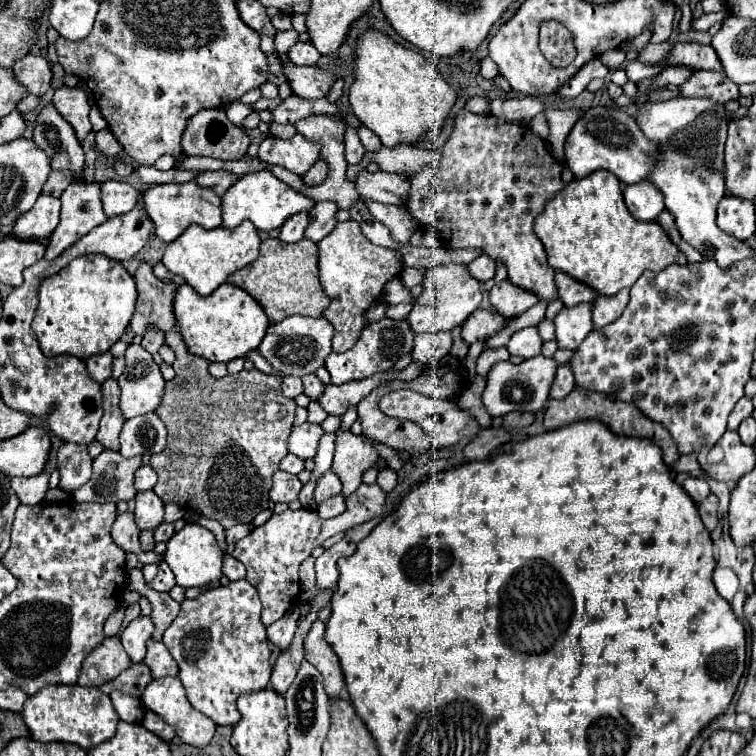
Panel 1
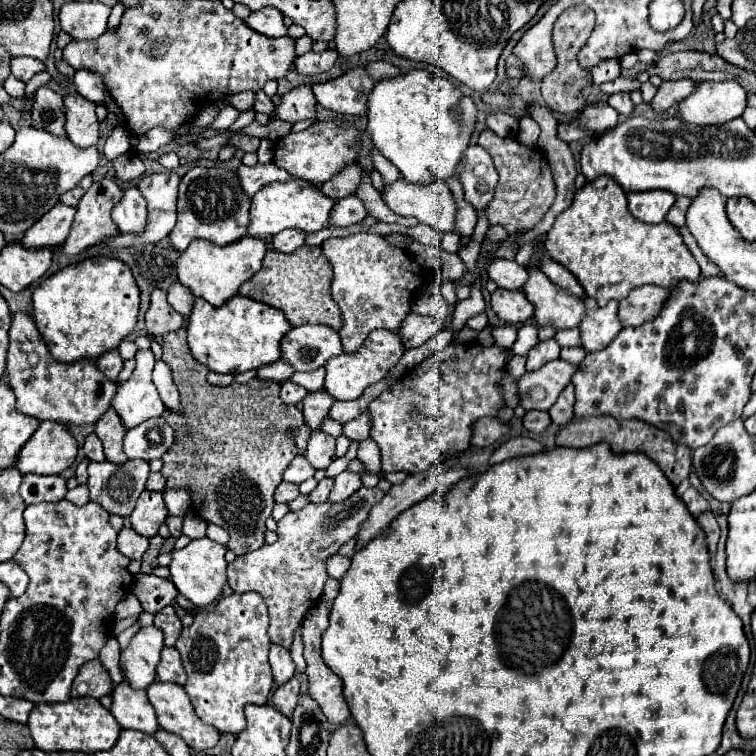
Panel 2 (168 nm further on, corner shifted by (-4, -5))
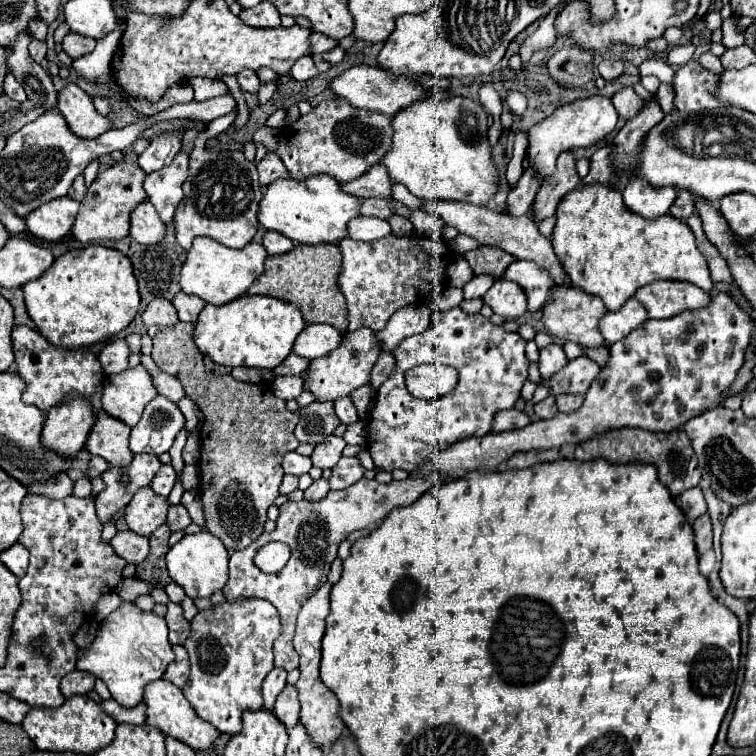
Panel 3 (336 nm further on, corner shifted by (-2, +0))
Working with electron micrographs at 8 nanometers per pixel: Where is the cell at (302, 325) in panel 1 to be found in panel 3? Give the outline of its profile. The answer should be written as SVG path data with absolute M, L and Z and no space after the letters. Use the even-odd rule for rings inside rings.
M307 324L293 344L293 352L307 360L321 358L335 350L343 334L329 324Z

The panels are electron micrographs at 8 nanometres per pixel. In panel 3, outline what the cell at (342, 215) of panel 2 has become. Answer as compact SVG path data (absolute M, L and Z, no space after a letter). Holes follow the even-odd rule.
M363 198L359 204L359 212L363 216L377 216L377 218L387 218L393 214L393 208L389 206L387 200L383 198Z

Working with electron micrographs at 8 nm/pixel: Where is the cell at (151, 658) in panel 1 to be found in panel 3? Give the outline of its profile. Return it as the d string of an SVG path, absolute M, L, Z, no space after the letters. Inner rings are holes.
M173 646L173 654L175 654L175 660L167 666L163 678L173 682L175 686L183 688L187 682L187 676L189 676L189 656L183 646Z

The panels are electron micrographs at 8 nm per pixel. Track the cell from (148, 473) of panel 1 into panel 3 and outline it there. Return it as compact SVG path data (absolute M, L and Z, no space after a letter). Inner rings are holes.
M161 464L161 470L155 474L155 478L151 482L153 492L157 492L159 496L167 498L171 488L173 488L173 484L175 484L175 478L177 478L177 474L175 474L173 466L171 464Z

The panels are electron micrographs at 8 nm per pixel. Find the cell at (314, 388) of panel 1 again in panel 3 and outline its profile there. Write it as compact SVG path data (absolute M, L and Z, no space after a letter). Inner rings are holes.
M311 402L301 412L301 420L295 426L295 438L299 442L323 442L325 436L333 434L339 426L339 418L335 416L333 402Z

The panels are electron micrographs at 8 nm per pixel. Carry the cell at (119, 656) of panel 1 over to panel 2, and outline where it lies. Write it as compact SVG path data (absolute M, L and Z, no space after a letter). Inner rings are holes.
M89 661L79 669L79 675L75 677L75 683L85 681L89 685L89 697L101 699L103 695L111 693L111 679L105 667L99 661Z

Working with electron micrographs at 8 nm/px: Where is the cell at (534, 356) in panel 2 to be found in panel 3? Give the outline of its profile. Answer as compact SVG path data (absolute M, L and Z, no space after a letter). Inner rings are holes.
M553 340L549 346L539 350L537 366L539 366L539 372L543 378L551 378L557 370L561 370L561 366L565 366L565 362L567 362L567 356L565 356L559 340Z

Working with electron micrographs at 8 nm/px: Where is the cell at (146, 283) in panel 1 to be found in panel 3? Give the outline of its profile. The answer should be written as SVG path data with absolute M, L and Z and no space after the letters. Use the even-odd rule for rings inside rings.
M155 298L143 312L143 324L147 328L153 324L159 328L167 328L167 326L173 326L177 322L179 322L177 310L171 304L171 300L167 300L167 298Z

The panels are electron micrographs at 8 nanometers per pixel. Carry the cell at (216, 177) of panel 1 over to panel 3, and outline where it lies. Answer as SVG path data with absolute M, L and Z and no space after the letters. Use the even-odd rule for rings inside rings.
M267 152L265 158L261 162L257 162L257 170L259 170L261 186L267 186L279 178L289 178L285 164L281 162L281 158L275 152Z

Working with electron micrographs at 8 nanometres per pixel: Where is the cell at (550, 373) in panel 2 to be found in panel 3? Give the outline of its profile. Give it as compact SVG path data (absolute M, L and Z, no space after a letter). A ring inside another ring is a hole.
M579 356L569 360L555 376L543 380L541 384L545 384L551 390L551 396L585 394L585 390L597 376L597 370L599 366L593 360L589 360L587 356Z

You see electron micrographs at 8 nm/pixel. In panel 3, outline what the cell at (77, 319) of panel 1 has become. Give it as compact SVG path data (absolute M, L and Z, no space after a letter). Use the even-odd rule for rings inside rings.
M105 246L65 252L37 282L23 286L23 292L27 312L37 330L53 346L67 350L111 340L133 322L139 310L139 288L129 258Z

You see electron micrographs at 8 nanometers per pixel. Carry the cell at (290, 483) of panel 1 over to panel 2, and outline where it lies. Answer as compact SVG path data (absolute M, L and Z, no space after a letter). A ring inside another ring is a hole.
M283 481L283 483L277 487L277 491L275 491L275 501L277 501L277 503L289 503L289 501L293 501L297 495L299 495L299 487Z

